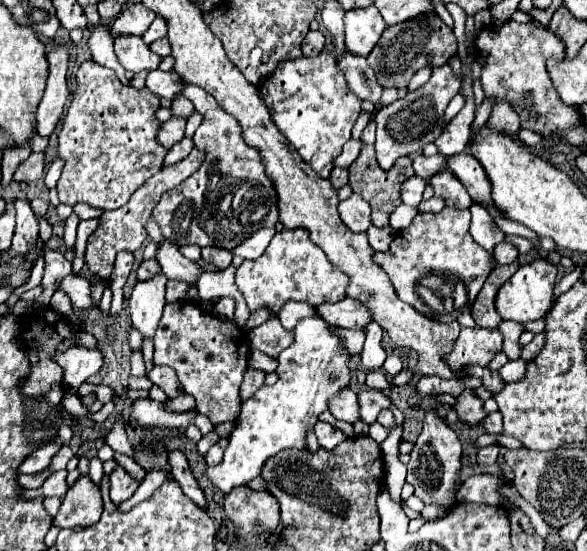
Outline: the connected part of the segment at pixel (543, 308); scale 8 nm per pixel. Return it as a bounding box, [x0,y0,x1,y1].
[496,260,556,322]

